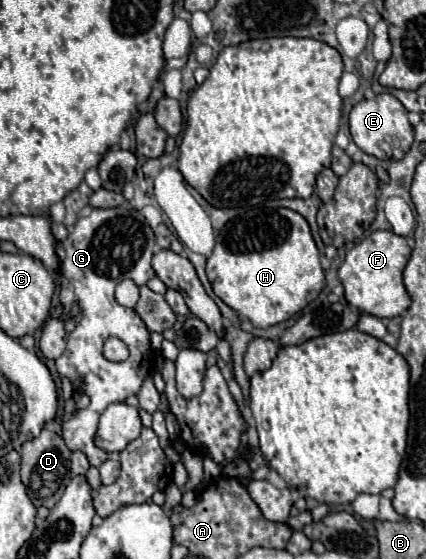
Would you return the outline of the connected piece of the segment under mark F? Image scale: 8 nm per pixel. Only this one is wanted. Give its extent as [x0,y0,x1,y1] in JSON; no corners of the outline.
[338,230,410,320]

